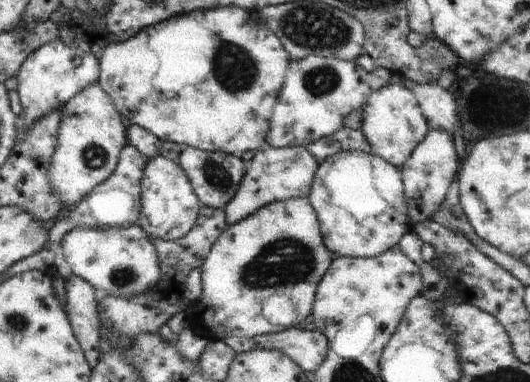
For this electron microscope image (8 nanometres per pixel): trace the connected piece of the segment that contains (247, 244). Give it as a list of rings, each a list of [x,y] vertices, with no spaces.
[[[308,198],[268,203],[242,221],[223,228],[213,243],[210,253],[199,267],[202,293],[186,309],[189,327],[209,342],[216,341],[219,336],[250,339],[270,334],[270,322],[262,313],[262,301],[268,299],[274,291],[284,293],[290,299],[290,303],[296,307],[294,324],[300,323],[312,313],[318,284],[336,257],[325,246],[318,216]]]

